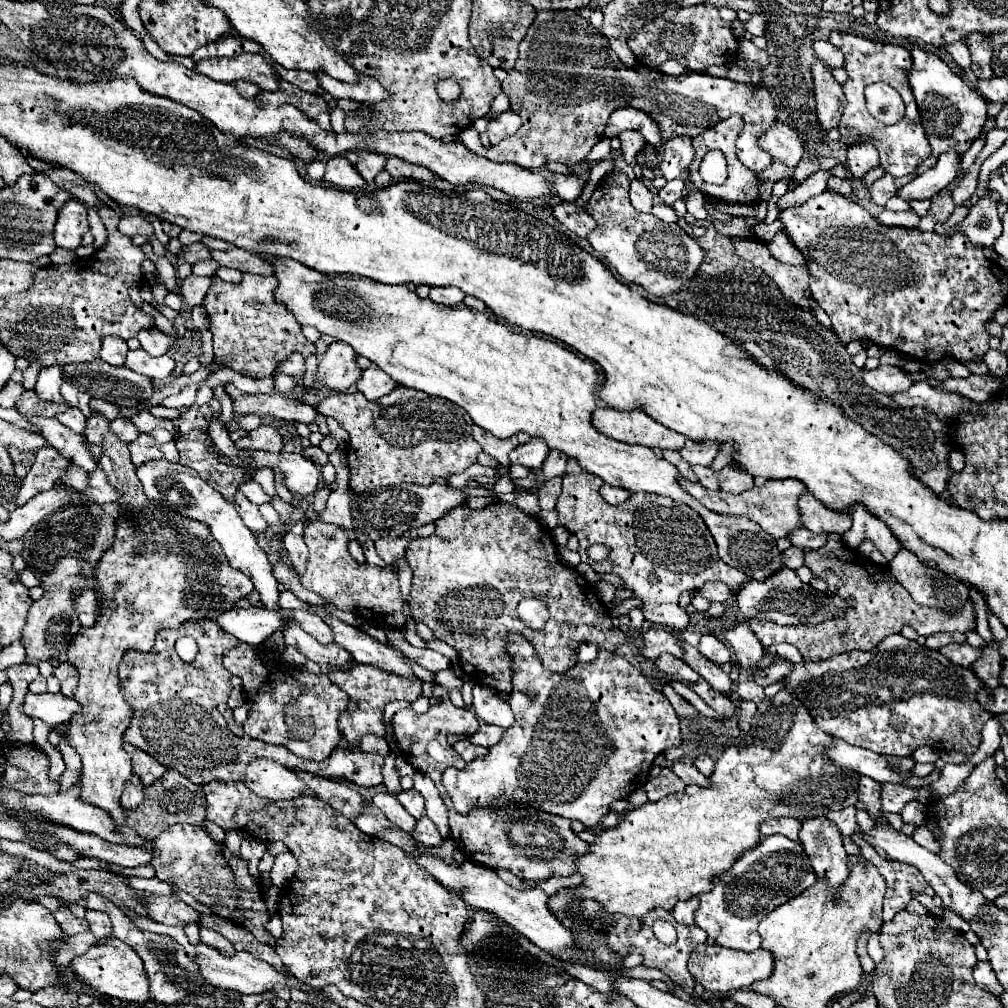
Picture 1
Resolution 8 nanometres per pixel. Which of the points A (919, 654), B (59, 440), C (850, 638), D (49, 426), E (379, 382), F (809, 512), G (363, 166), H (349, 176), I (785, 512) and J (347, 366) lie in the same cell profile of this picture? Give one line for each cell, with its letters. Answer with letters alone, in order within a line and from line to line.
A
B D
C
E
F
G
H
I
J

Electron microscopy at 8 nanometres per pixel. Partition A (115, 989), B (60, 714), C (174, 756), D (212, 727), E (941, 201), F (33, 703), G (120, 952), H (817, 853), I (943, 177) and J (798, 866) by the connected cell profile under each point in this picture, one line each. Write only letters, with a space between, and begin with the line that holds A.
A G
B F
C D
E
H
I
J

